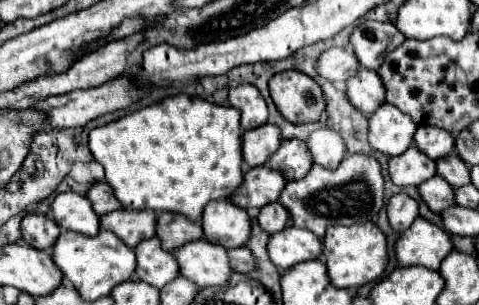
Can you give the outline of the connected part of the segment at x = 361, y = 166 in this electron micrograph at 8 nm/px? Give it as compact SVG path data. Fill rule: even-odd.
M347 154L337 170L325 170L313 164L305 178L291 180L285 186L279 202L291 212L293 226L307 228L323 238L327 226L351 226L367 220L377 222L379 210L383 208L383 184L381 164L373 156Z

